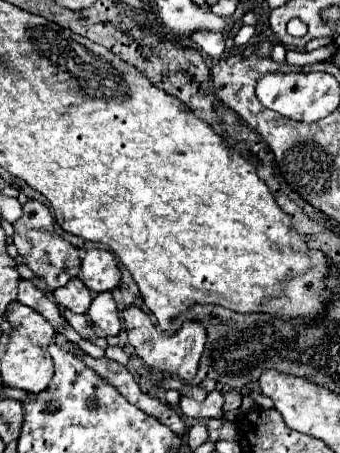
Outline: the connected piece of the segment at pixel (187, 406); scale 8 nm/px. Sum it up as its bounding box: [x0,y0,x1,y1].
[179,390,223,418]

